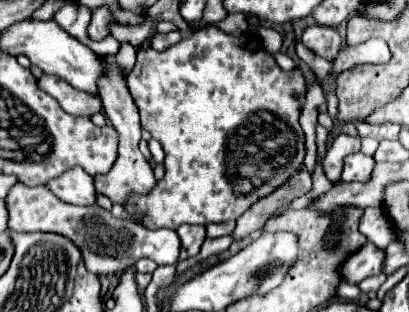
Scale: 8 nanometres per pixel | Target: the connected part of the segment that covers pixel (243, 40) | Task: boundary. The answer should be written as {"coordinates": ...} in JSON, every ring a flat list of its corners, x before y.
{"coordinates":[[208,26,182,38,164,52,152,48,138,50,136,64,128,74,128,88,140,110,142,128,146,128,166,152,164,178,156,182,150,194,130,196,130,200,126,200,130,208,142,212,142,226,150,230,178,228,180,224,206,226,240,218,252,202,284,184,304,162,304,134,298,124,300,102,294,94,304,92,306,80,300,70,290,74,282,72,256,36,230,36,216,26]]}

